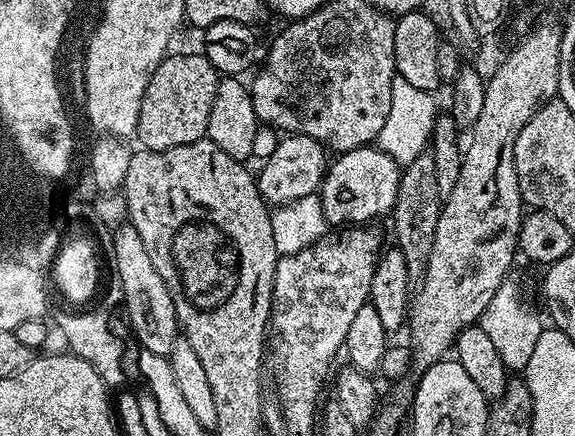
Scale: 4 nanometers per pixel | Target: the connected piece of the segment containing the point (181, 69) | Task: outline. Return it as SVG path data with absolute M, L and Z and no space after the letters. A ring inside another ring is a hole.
M170 53L155 69L151 81L147 85L147 93L143 93L143 105L139 105L139 121L135 132L140 146L146 151L166 151L175 149L175 145L191 145L195 141L206 138L207 121L211 117L211 105L215 105L215 93L219 82L219 72L204 53L197 55L176 55Z

